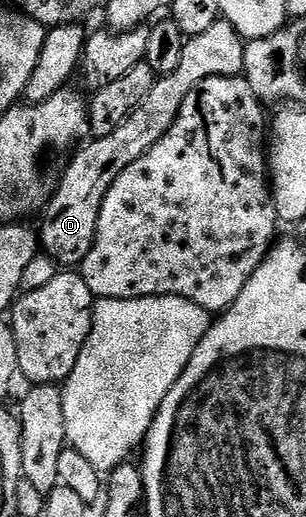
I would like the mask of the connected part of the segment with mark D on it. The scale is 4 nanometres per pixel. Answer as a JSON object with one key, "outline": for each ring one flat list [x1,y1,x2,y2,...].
{"outline":[[222,17,218,18,205,33,188,38,184,42,181,61,177,61,170,73,156,78,149,93,145,93,143,100,112,131,84,142,70,156,71,164,64,169,63,175,61,171,58,176,55,193,43,211,43,227,39,229,42,250,50,255,56,264,75,265,87,254,91,242,95,239,99,205,103,202,105,193,121,172,129,169,133,161,149,153,149,149,153,149,153,145,157,145,157,141,161,141,165,133,169,133,187,94,209,77,243,75,244,46,245,40,237,34,235,26]]}

